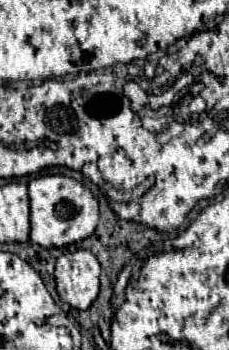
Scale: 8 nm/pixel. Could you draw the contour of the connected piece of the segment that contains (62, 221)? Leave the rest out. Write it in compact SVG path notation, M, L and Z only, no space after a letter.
M48 174L30 180L30 240L42 248L62 248L88 238L98 226L98 200L80 180Z

